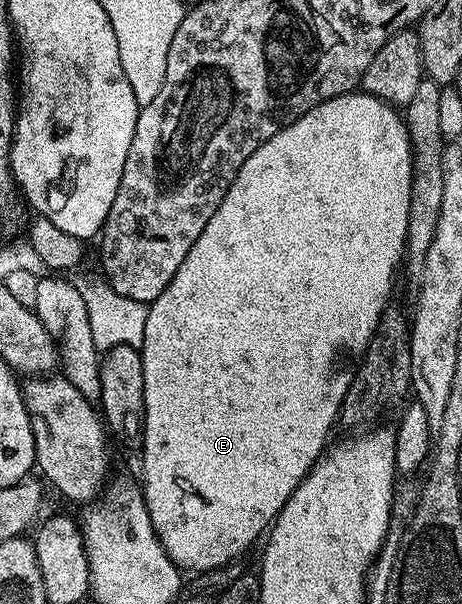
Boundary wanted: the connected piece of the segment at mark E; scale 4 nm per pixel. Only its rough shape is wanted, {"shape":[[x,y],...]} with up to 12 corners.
{"shape":[[363,89],[246,157],[148,304],[150,521],[185,572],[325,454],[406,255]]}

